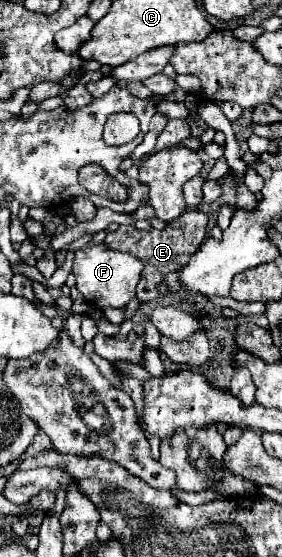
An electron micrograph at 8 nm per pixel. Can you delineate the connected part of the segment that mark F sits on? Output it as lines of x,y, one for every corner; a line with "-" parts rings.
105,243
101,245
85,245
75,251
73,275
77,279
77,289
85,297
85,301
93,307
125,307
131,299
135,299
135,287
141,275
141,261
129,253
113,251

